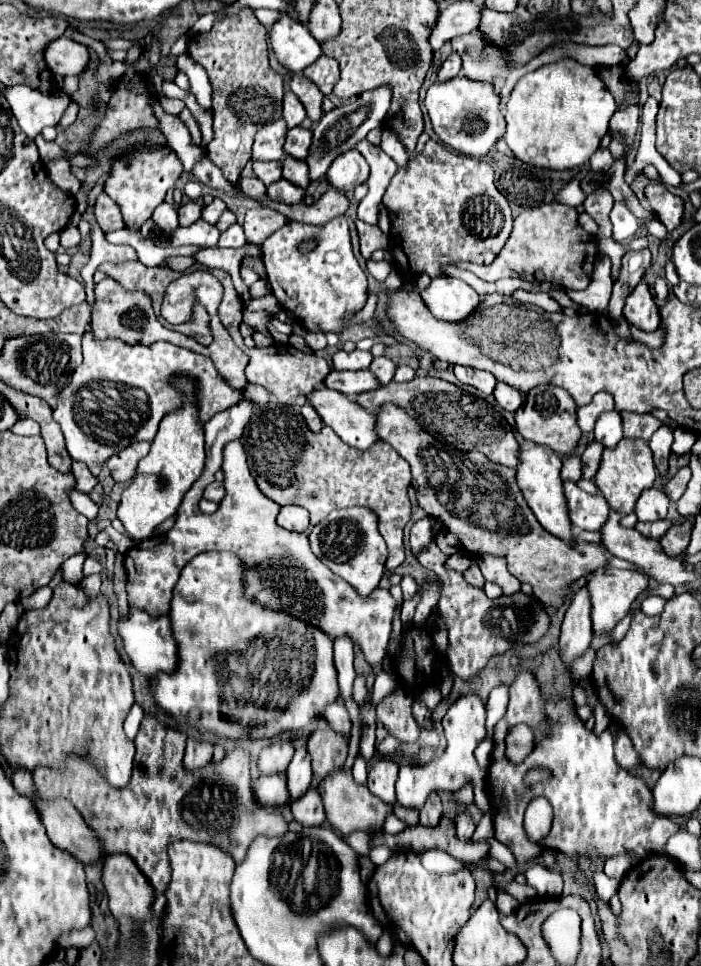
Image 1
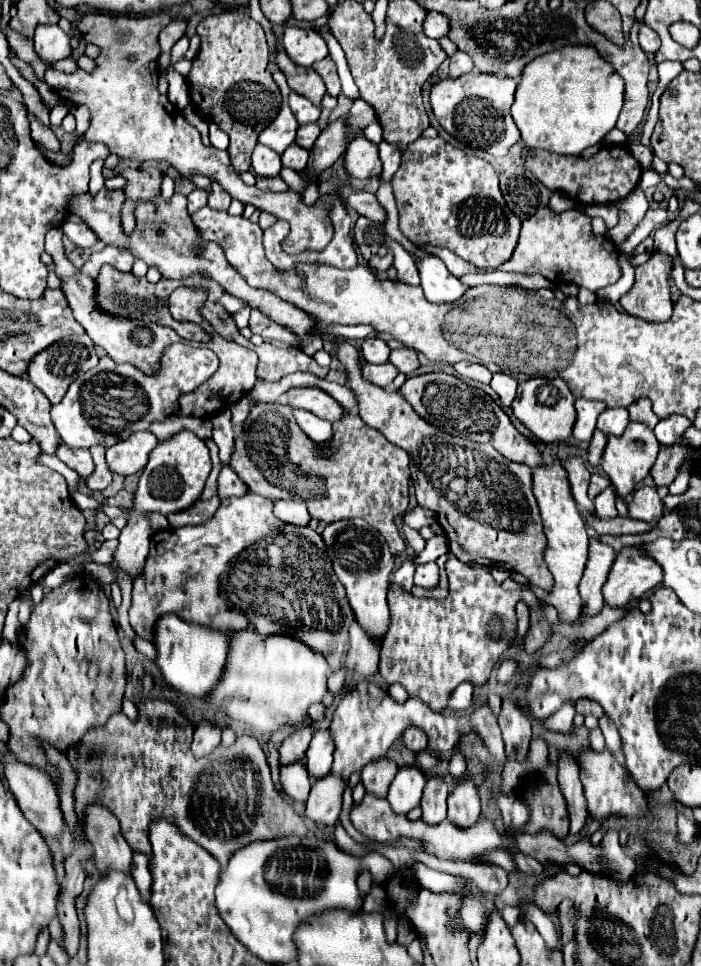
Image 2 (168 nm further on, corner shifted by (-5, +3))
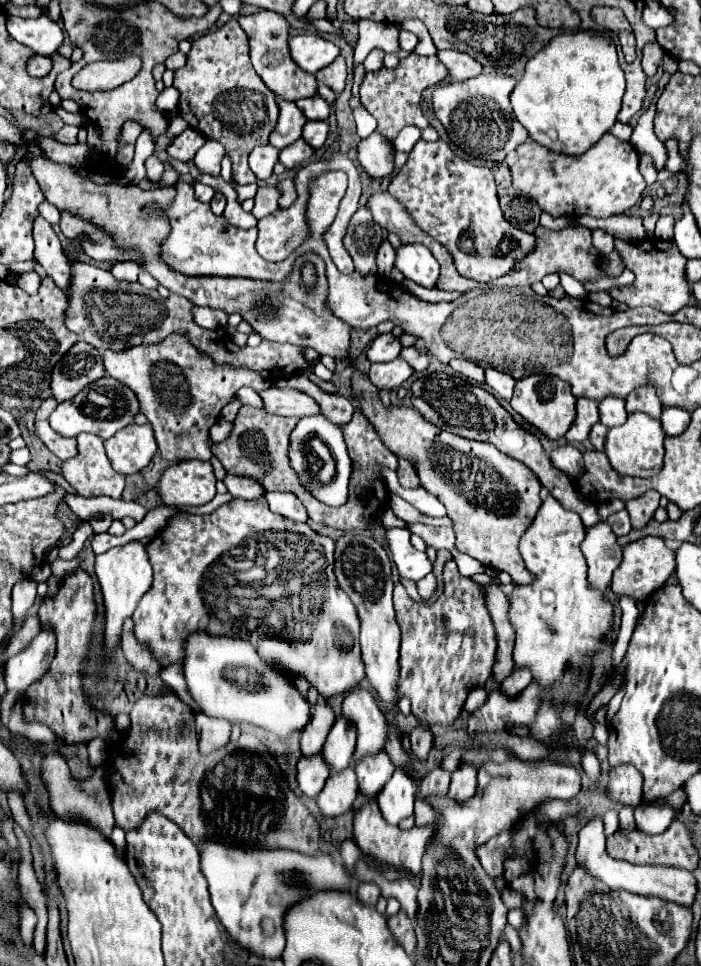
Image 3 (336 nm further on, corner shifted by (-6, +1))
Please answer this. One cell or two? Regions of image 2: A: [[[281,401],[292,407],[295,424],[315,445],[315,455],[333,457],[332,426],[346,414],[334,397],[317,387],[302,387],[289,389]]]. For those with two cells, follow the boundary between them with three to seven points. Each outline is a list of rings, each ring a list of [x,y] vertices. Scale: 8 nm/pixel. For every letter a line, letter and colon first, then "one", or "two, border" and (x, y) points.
A: two, border (292, 408), (304, 408), (321, 418), (325, 418), (332, 425)

